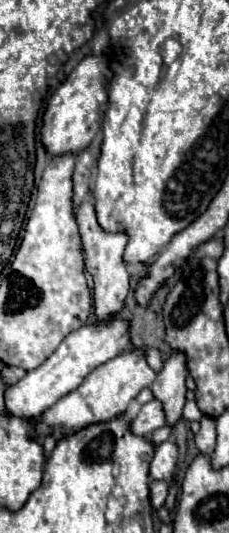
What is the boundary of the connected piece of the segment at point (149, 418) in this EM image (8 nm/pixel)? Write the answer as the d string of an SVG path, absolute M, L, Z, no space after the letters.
M152 399L142 405L140 413L132 419L132 433L148 437L158 427L166 425L166 415L162 409L162 403L158 399Z

